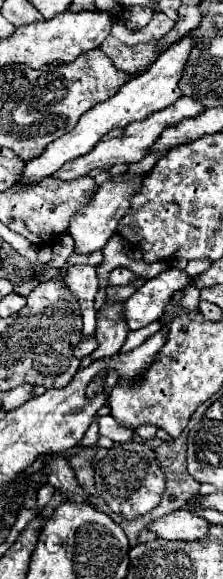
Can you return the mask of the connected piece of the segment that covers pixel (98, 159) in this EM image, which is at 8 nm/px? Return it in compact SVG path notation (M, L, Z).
M180 97L174 105L166 107L164 111L158 111L158 113L150 115L144 121L130 123L128 127L124 127L124 133L120 137L114 137L114 139L108 139L108 141L100 141L100 143L96 143L96 147L90 153L82 155L80 159L68 161L60 171L56 171L56 177L62 179L62 181L72 181L72 179L84 177L90 169L96 169L96 167L102 169L102 167L112 167L112 165L118 165L118 163L126 163L126 165L138 163L152 149L152 143L156 143L156 139L162 135L164 127L168 127L172 123L180 123L180 119L192 119L194 115L200 115L200 111L204 111L204 105L200 101L188 99L188 97Z

